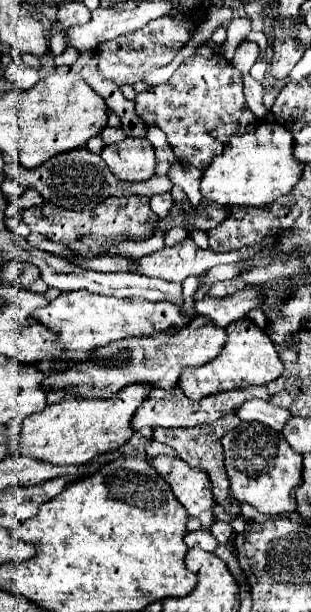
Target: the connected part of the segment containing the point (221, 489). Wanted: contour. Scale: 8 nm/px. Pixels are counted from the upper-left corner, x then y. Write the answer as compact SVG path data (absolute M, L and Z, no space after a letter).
M227 414L211 424L201 424L201 426L193 426L193 428L155 428L153 438L159 442L169 444L181 460L185 460L191 466L197 466L201 470L205 470L209 474L209 480L213 484L213 494L217 504L221 504L225 510L229 512L239 512L239 506L235 502L227 500L227 492L229 492L229 480L225 474L225 466L223 466L223 448L221 448L221 438L223 434L227 434L231 428L235 428L239 424L239 416L237 414Z

